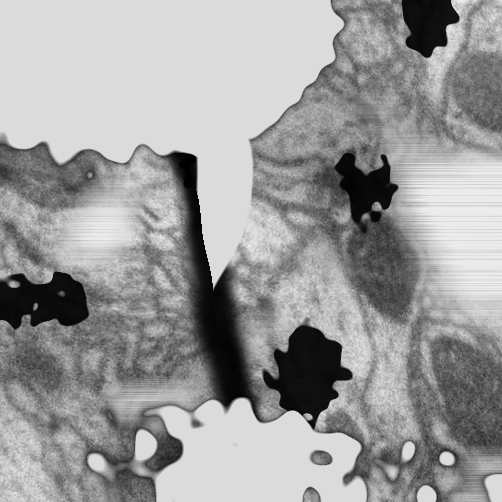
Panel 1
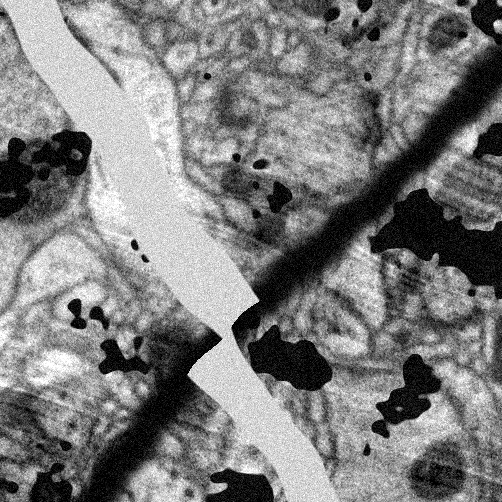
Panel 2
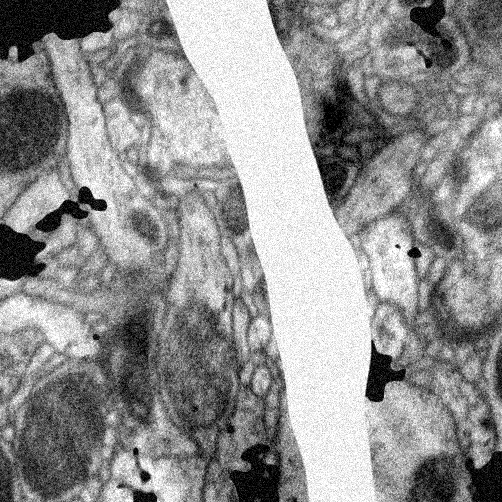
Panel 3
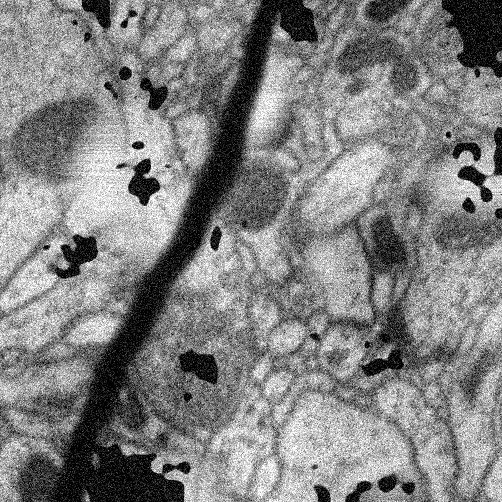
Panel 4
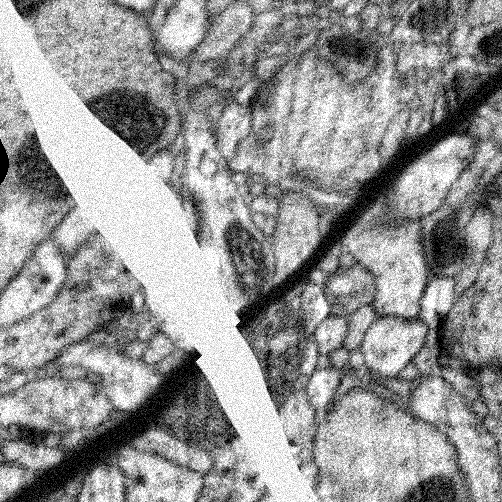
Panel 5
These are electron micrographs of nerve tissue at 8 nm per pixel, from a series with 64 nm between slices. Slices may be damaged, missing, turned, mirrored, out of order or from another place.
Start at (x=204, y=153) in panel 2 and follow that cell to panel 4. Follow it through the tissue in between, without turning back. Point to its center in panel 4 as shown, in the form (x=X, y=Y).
(x=198, y=151)

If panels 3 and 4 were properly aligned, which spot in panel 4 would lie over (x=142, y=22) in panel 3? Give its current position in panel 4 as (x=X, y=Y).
(x=233, y=36)

